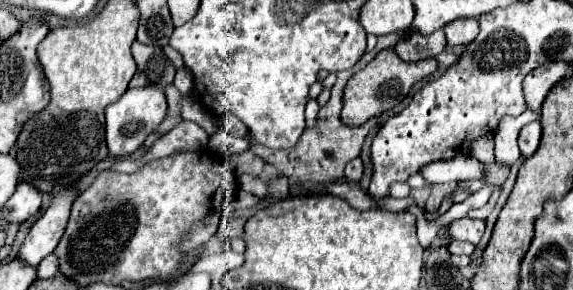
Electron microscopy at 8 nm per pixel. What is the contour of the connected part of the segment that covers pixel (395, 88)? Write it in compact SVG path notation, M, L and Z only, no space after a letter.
M383 49L381 53L377 53L377 57L363 71L357 71L347 81L347 85L343 89L341 121L345 125L353 125L353 127L363 125L367 119L391 109L393 105L397 105L401 101L399 97L407 97L413 83L435 73L435 69L437 69L435 59L423 59L423 61L407 63L407 61L401 61L401 57L395 53L395 49Z

